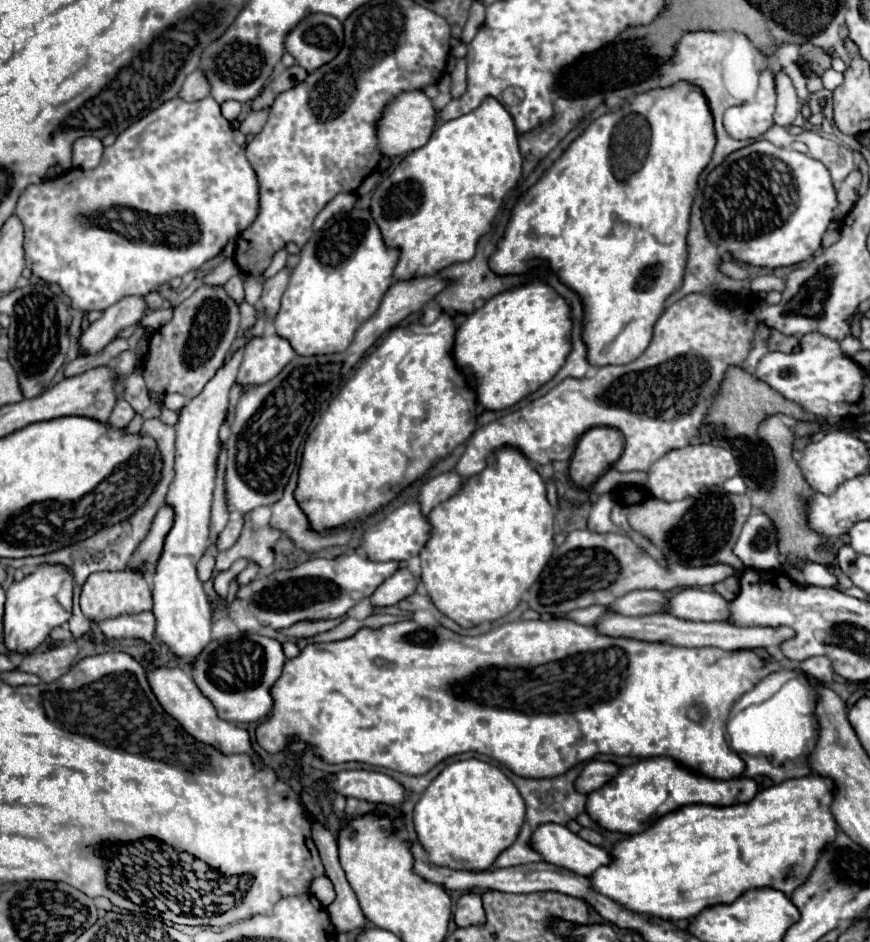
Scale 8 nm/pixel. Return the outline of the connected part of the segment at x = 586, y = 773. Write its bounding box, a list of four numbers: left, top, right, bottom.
[579,760,619,794]

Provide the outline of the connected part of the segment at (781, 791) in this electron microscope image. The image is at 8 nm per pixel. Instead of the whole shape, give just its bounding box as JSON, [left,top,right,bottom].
[591,774,837,922]

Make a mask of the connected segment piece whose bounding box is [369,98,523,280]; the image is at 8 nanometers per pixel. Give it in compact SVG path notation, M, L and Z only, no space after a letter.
M487 98L479 108L465 116L443 122L423 148L407 154L403 162L375 188L369 208L385 246L401 252L393 272L395 280L411 280L427 274L435 276L455 262L471 260L479 238L489 232L503 198L517 186L521 178L521 162L513 118L495 98Z

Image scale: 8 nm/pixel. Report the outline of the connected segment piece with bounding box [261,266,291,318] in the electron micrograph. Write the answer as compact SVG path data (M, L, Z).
M285 266L283 270L279 270L273 278L265 280L263 284L263 294L261 294L261 306L267 312L267 318L273 318L279 310L279 300L281 294L285 292L287 284L289 284L289 276L291 276L291 268Z

